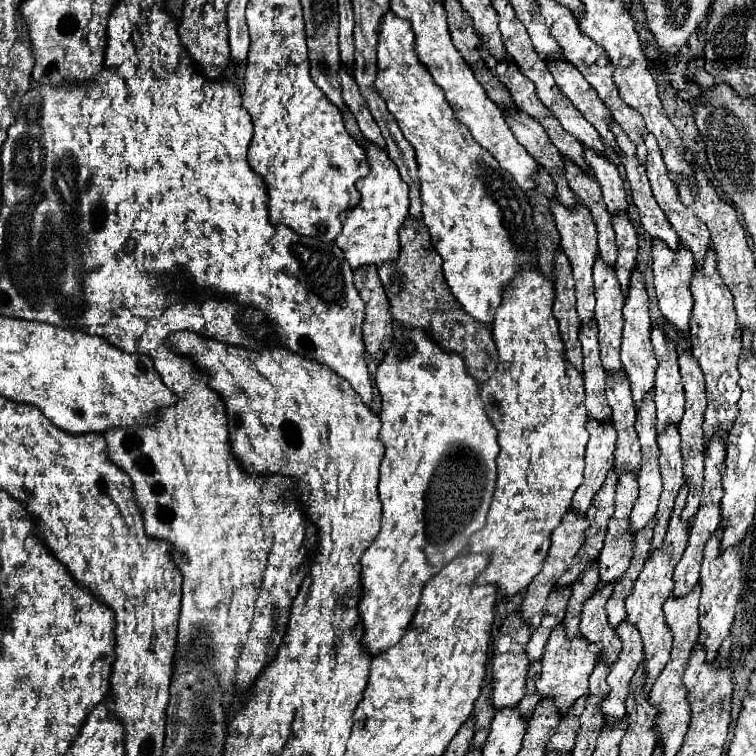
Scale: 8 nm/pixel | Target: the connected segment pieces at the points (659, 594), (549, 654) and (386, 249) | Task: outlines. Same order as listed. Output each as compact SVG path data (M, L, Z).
M687 483L681 487L677 499L675 499L675 507L673 507L673 515L667 527L667 535L663 539L663 545L659 549L655 549L655 553L651 553L645 561L643 571L639 573L633 593L625 599L625 607L627 607L627 621L633 623L641 637L643 637L643 645L645 645L645 669L647 669L647 681L645 681L645 691L649 691L655 683L655 679L659 677L659 673L663 671L663 667L669 661L669 651L671 651L671 629L663 617L663 603L667 601L667 597L671 595L673 589L673 567L677 565L679 557L683 555L683 549L689 541L689 529L687 525L683 525L683 521L679 521L679 513L683 513L683 505L687 501Z
M559 623L553 631L551 631L551 637L545 645L545 651L543 651L543 669L541 669L541 679L537 679L537 691L545 697L553 697L555 699L555 705L561 713L567 713L567 709L583 695L587 695L587 689L589 689L589 675L593 673L593 667L595 667L595 661L601 653L601 647L603 645L595 645L595 643L589 643L587 639L583 639L581 635L569 639L565 629L563 629L563 623Z
M373 141L361 143L369 161L369 175L357 181L357 191L361 193L361 201L351 211L341 213L343 229L337 235L335 243L345 253L351 269L361 265L381 265L389 259L399 257L399 229L403 225L403 217L409 215L409 185L401 181L397 165L387 157L387 153L375 145Z

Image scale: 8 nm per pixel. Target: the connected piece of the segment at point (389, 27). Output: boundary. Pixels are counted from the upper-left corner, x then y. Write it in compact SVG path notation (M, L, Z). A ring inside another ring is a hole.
M387 11L383 25L379 25L375 89L387 103L387 109L395 117L399 129L403 131L403 137L415 149L421 183L423 223L429 227L433 247L443 259L445 279L461 307L475 321L491 325L501 303L503 289L509 285L515 273L519 273L521 267L537 267L537 235L531 217L531 205L515 179L505 169L501 169L495 157L491 157L491 153L487 153L487 149L483 149L471 137L469 129L459 119L455 119L455 113L447 103L443 89L431 79L427 67L415 53L415 35L411 23L407 19L395 17L395 13L391 11Z

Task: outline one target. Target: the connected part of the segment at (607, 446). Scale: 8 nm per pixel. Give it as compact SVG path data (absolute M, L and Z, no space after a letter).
M589 417L587 431L589 431L591 437L589 437L589 445L587 445L587 451L585 451L585 479L583 479L583 485L575 491L573 505L571 505L573 511L583 513L583 515L585 515L585 511L589 509L593 495L595 495L595 493L599 491L599 487L603 485L607 471L613 467L613 459L615 459L615 457L613 457L613 451L615 451L615 441L617 441L617 437L615 437L615 427L613 427L611 423L599 425L599 421L591 421L591 417Z

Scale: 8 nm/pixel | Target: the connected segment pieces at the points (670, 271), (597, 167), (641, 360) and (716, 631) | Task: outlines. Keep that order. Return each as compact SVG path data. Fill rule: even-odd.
M653 241L653 275L655 275L655 291L657 291L657 301L659 301L659 309L665 315L667 321L671 321L679 331L689 331L689 319L691 319L691 309L693 309L693 297L689 291L689 283L691 283L691 273L695 269L695 261L693 261L693 253L679 243L679 249L667 249L667 245L663 245L663 241Z
M585 147L585 163L593 169L593 175L597 177L601 191L603 191L603 201L607 205L609 213L619 213L627 211L627 201L625 201L625 187L619 177L617 167L603 155L593 153L593 149Z
M637 267L631 271L627 301L625 301L625 307L623 307L623 319L625 319L625 327L623 327L623 343L621 343L621 363L623 363L623 369L629 377L629 381L631 381L631 391L633 391L635 405L639 407L645 393L651 387L655 387L657 359L653 355L653 345L651 345L651 339L649 339L651 319L649 319L649 301L647 301L645 281L643 281L643 275Z
M723 527L711 535L711 539L705 545L705 557L701 565L701 601L699 601L699 625L701 625L701 635L699 641L705 645L707 651L707 661L713 661L719 653L719 647L723 639L729 635L733 617L735 617L735 607L739 601L741 593L741 555L739 555L739 545L721 549L721 535Z

